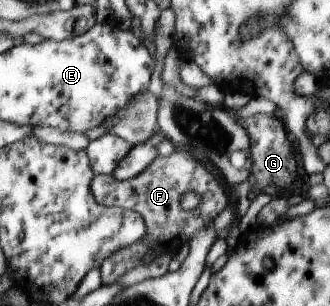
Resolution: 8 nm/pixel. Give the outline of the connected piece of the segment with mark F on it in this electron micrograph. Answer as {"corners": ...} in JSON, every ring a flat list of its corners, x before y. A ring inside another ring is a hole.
{"corners":[[175,151,169,157,161,157,159,154,141,175,129,181,115,179,112,175,96,175,91,183,95,199,101,205,120,207,139,213,146,225,145,235,140,241,115,251,101,263,99,267,101,283,103,285,116,283,127,270,130,271,137,265,150,264,156,255,167,253,174,256,176,249,183,243,190,243,193,235,210,225,230,201,231,191,226,184,221,183,221,180,219,175,211,173,188,151],[189,191,201,195,201,203,195,209,185,211,181,207,181,197]]}

